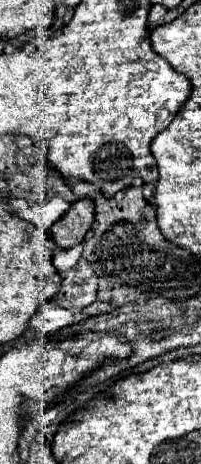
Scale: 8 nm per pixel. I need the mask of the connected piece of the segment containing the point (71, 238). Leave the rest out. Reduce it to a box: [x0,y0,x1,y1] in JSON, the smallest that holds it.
[50,198,94,248]

